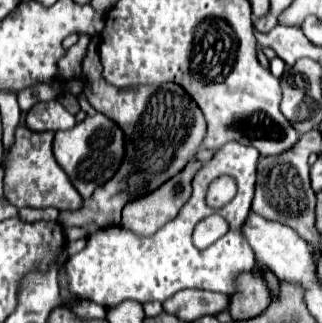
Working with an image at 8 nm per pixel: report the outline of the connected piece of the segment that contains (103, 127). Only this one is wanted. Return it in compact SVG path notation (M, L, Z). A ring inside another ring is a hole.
M96 113L94 117L86 117L82 123L76 123L72 129L58 131L52 147L58 165L66 171L74 189L82 195L82 199L88 199L96 187L104 185L116 173L124 157L124 135L114 121Z

